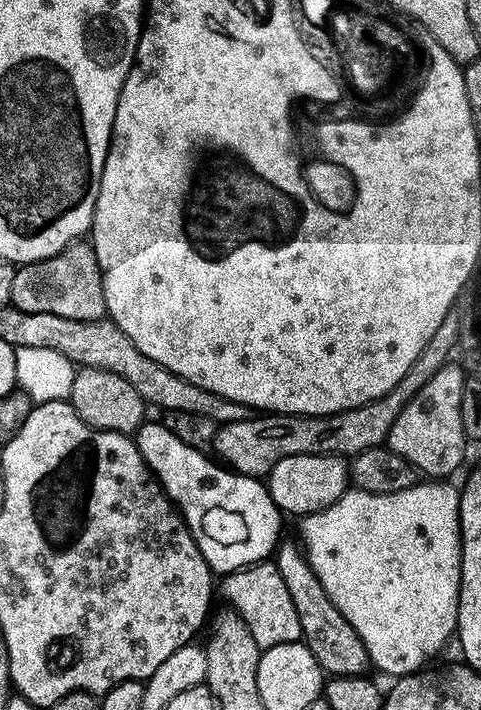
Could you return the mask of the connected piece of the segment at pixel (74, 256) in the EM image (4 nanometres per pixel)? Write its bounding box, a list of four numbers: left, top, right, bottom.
[11,238,108,320]

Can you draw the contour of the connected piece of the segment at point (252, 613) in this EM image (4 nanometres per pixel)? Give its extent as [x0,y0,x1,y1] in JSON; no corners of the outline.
[223,562,302,649]

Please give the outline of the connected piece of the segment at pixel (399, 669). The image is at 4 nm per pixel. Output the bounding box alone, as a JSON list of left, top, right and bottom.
[299,482,460,678]

